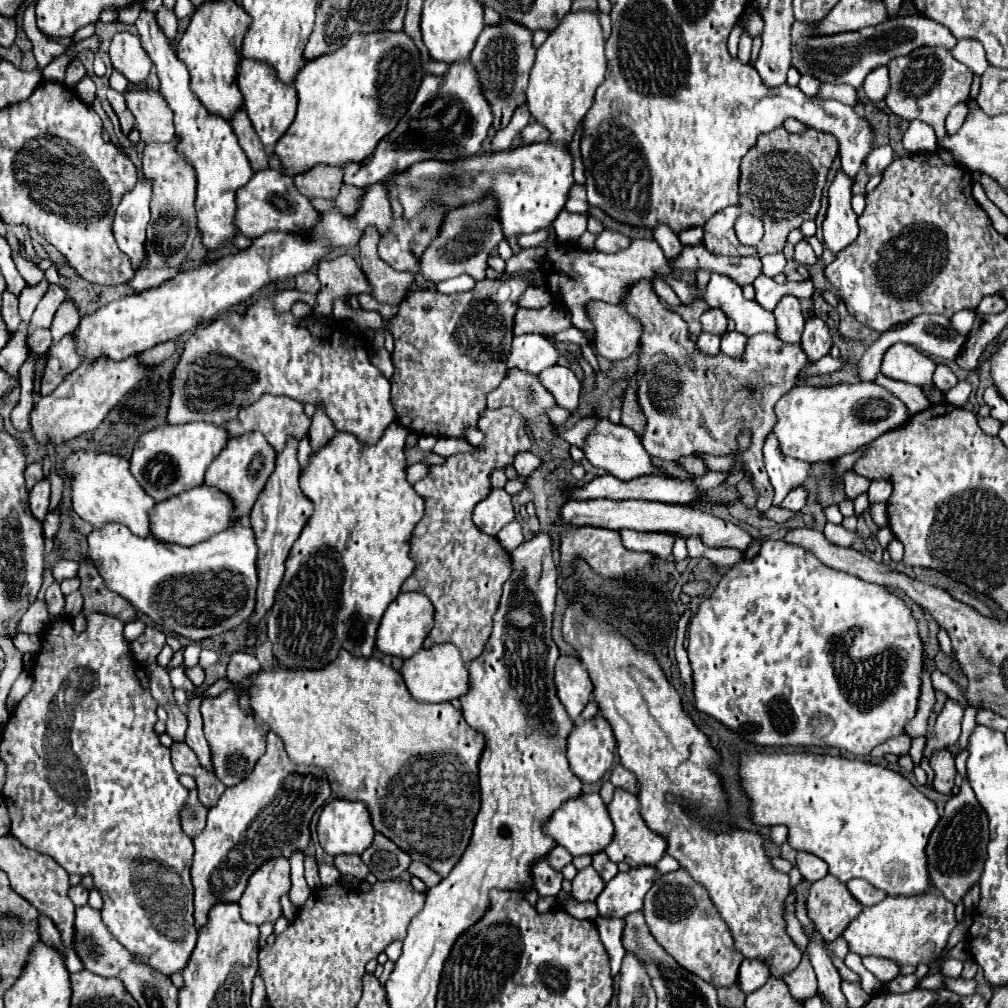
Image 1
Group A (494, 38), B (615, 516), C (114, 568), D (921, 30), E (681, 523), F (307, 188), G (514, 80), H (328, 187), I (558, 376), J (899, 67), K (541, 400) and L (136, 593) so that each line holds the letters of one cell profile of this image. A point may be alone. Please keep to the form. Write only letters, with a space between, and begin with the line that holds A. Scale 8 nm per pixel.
A G
B E
C L
D
F H
I
J
K

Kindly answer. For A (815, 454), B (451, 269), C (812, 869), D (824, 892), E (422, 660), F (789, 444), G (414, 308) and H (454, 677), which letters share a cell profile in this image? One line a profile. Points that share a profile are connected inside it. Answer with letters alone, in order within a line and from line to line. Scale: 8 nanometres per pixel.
A F
B
C
D
E H
G

